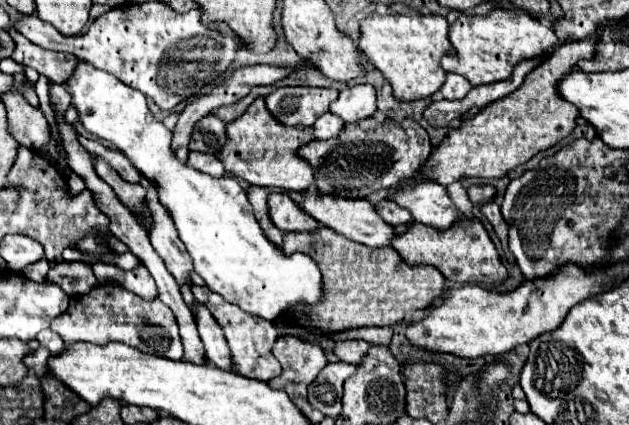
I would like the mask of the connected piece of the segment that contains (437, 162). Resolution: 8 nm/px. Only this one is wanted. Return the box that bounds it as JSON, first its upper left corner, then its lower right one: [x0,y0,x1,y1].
[422,35,598,185]

